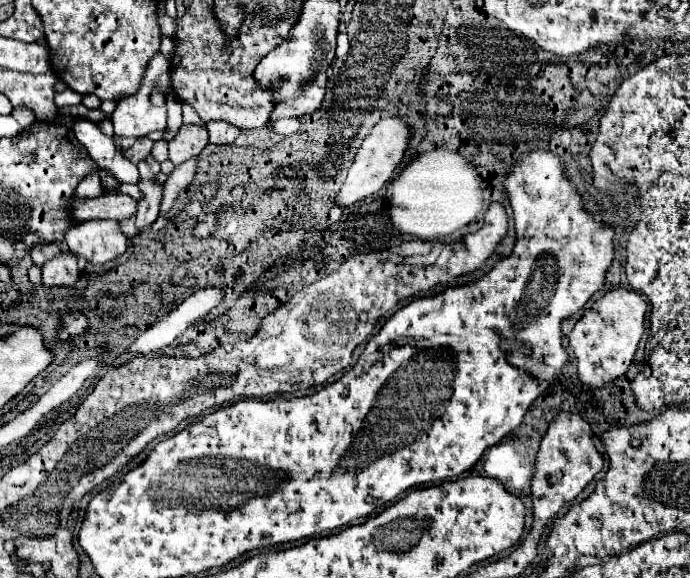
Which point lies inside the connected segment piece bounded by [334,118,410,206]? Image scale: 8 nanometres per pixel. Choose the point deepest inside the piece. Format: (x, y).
(380, 153)

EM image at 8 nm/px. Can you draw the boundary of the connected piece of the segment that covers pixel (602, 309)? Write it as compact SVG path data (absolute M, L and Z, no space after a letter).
M616 288L596 300L584 316L576 322L574 330L570 332L570 348L578 358L578 378L592 386L602 388L604 384L620 378L632 364L636 346L640 336L644 334L644 316L646 316L646 302L634 290Z

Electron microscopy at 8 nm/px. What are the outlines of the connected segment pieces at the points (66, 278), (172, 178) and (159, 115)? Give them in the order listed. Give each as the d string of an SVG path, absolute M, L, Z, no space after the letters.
M60 252L42 266L42 282L46 286L72 286L78 278L78 262L72 252Z
M190 158L186 162L182 162L180 166L174 168L174 172L168 176L166 184L164 184L164 198L162 198L162 216L172 208L178 192L182 192L186 186L190 186L192 178L196 172L196 158Z
M158 52L148 64L140 92L136 96L124 98L116 104L116 110L110 116L116 136L142 138L142 136L148 136L154 130L166 128L166 108L152 106L150 92L152 92L156 78L162 72L168 72L168 68L170 68L168 60Z

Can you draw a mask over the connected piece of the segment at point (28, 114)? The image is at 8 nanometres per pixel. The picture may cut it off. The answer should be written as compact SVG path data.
M18 108L18 110L12 112L12 116L14 116L14 120L16 120L22 128L28 128L28 126L32 126L32 124L36 122L36 116L34 116L32 110L28 110L28 108Z

